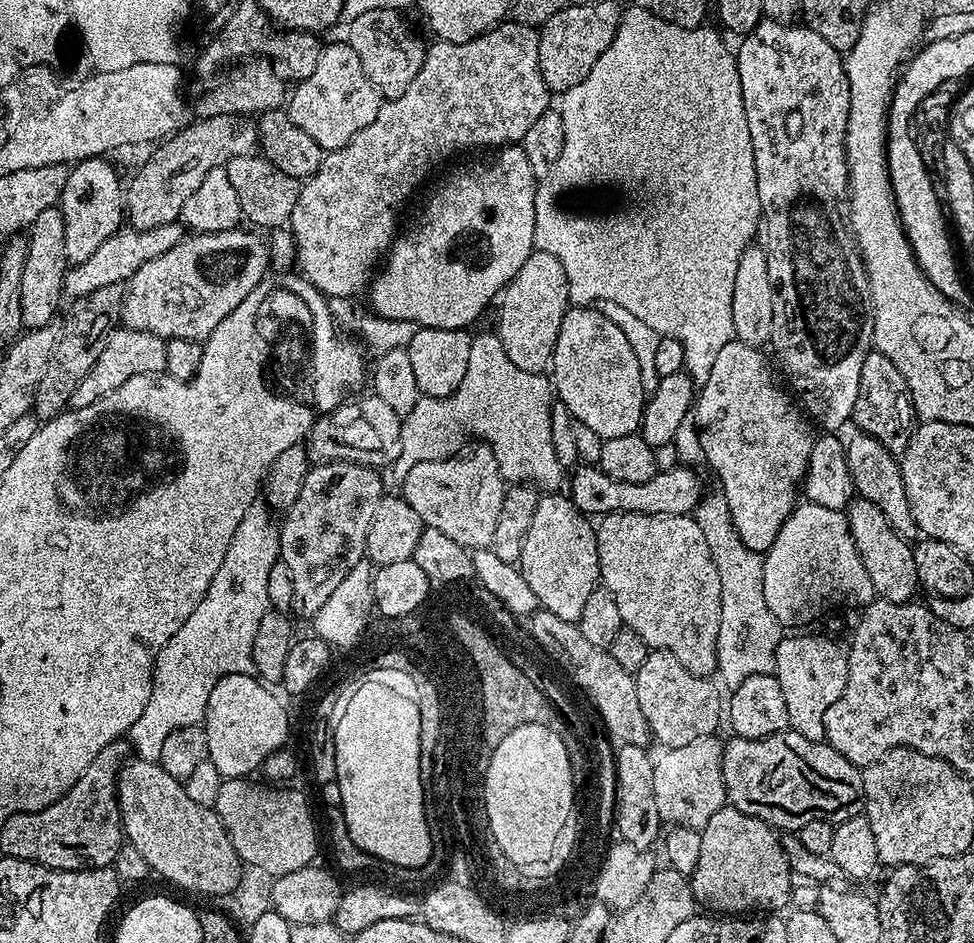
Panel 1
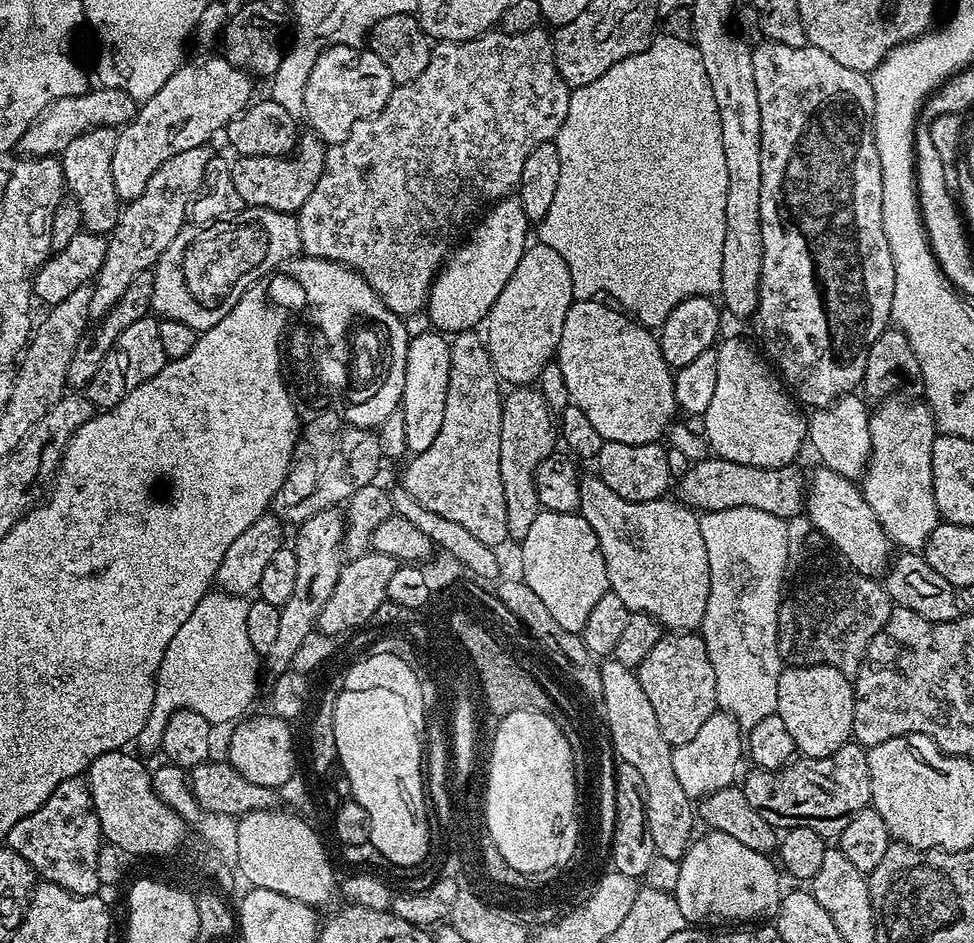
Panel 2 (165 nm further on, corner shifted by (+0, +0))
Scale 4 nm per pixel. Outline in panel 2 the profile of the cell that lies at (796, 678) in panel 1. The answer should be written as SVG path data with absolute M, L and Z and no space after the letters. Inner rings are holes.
M798 664L783 669L778 678L778 706L776 715L782 718L790 738L794 738L796 751L804 758L826 758L834 754L843 744L852 740L854 726L854 684L849 677L843 676L834 666L825 664Z

